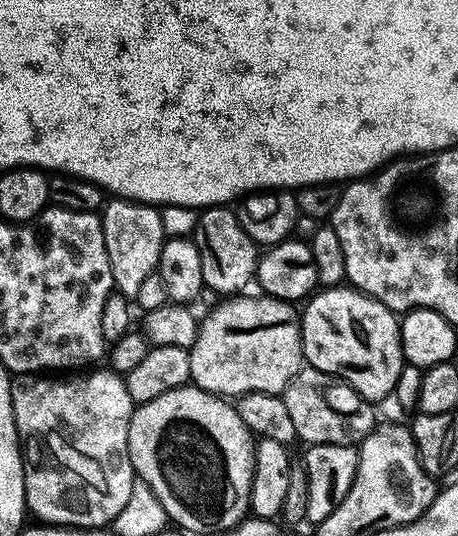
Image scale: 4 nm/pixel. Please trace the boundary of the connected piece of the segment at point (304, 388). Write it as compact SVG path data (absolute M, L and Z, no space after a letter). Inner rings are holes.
M310 366L300 368L299 373L291 379L289 386L281 395L285 407L289 409L295 435L300 441L304 440L304 445L336 444L337 446L345 446L350 444L358 446L377 427L377 419L375 420L376 405L372 401L367 400L361 394L357 394L357 390L350 388L344 380L339 380L336 376L330 376L316 368Z

